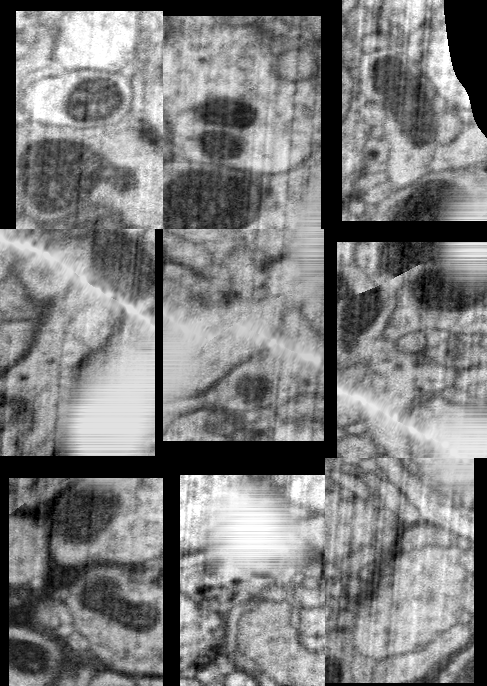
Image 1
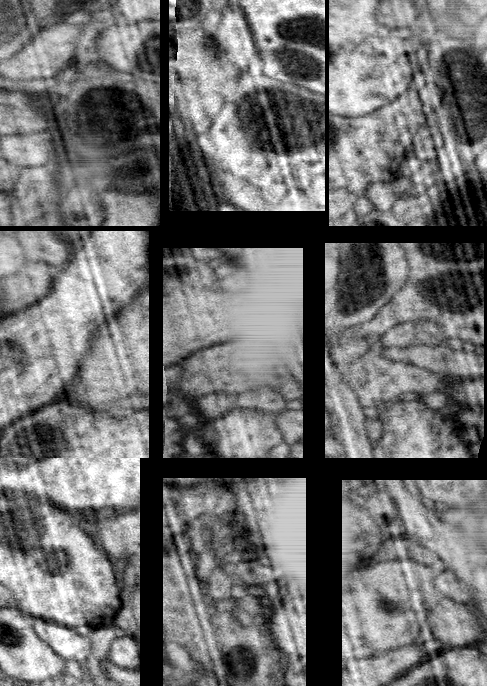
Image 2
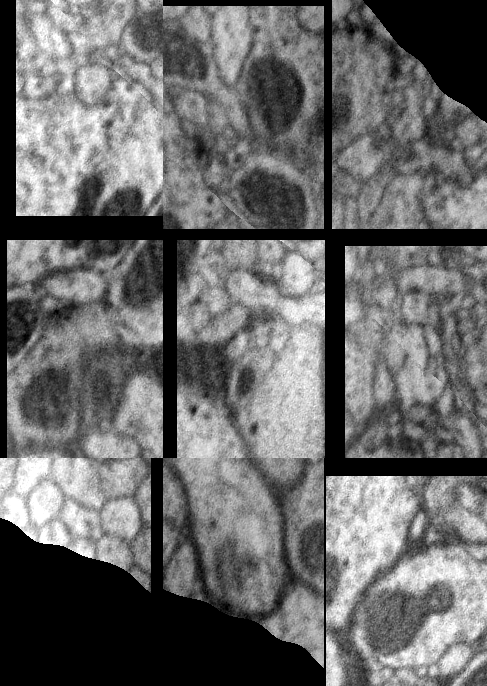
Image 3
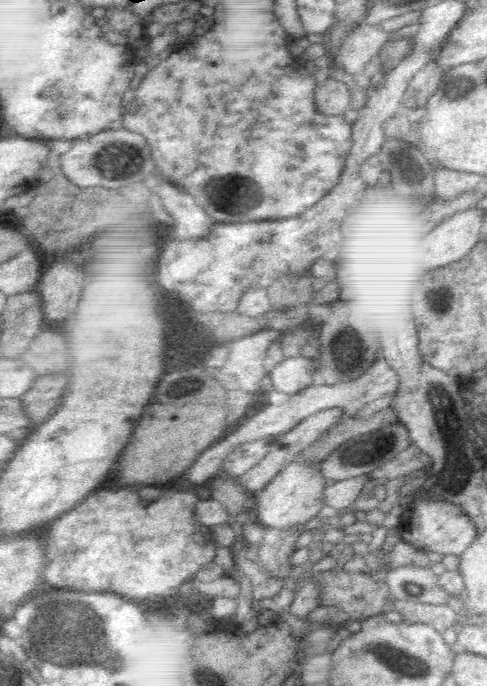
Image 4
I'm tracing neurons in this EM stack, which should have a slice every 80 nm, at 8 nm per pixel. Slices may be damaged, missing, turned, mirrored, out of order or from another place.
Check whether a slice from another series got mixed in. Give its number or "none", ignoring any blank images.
none

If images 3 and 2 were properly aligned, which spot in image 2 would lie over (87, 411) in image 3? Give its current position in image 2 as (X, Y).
(116, 157)

